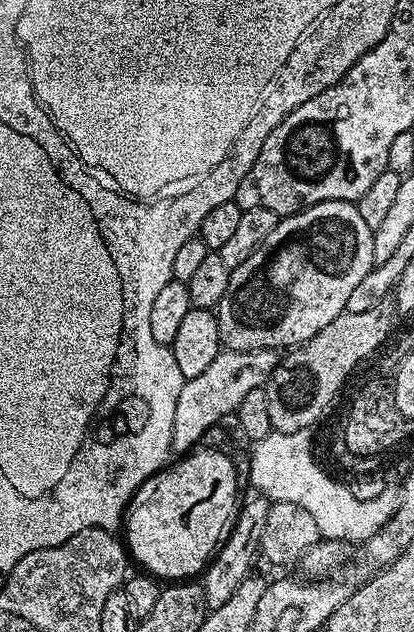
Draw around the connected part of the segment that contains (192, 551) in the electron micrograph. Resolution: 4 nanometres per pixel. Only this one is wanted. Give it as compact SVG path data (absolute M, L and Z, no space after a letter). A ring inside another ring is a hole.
M201 447L175 461L160 473L146 479L138 487L137 494L129 500L123 522L123 541L128 556L132 560L134 557L144 572L158 579L193 579L204 570L217 552L239 508L239 474L236 464L214 449Z

